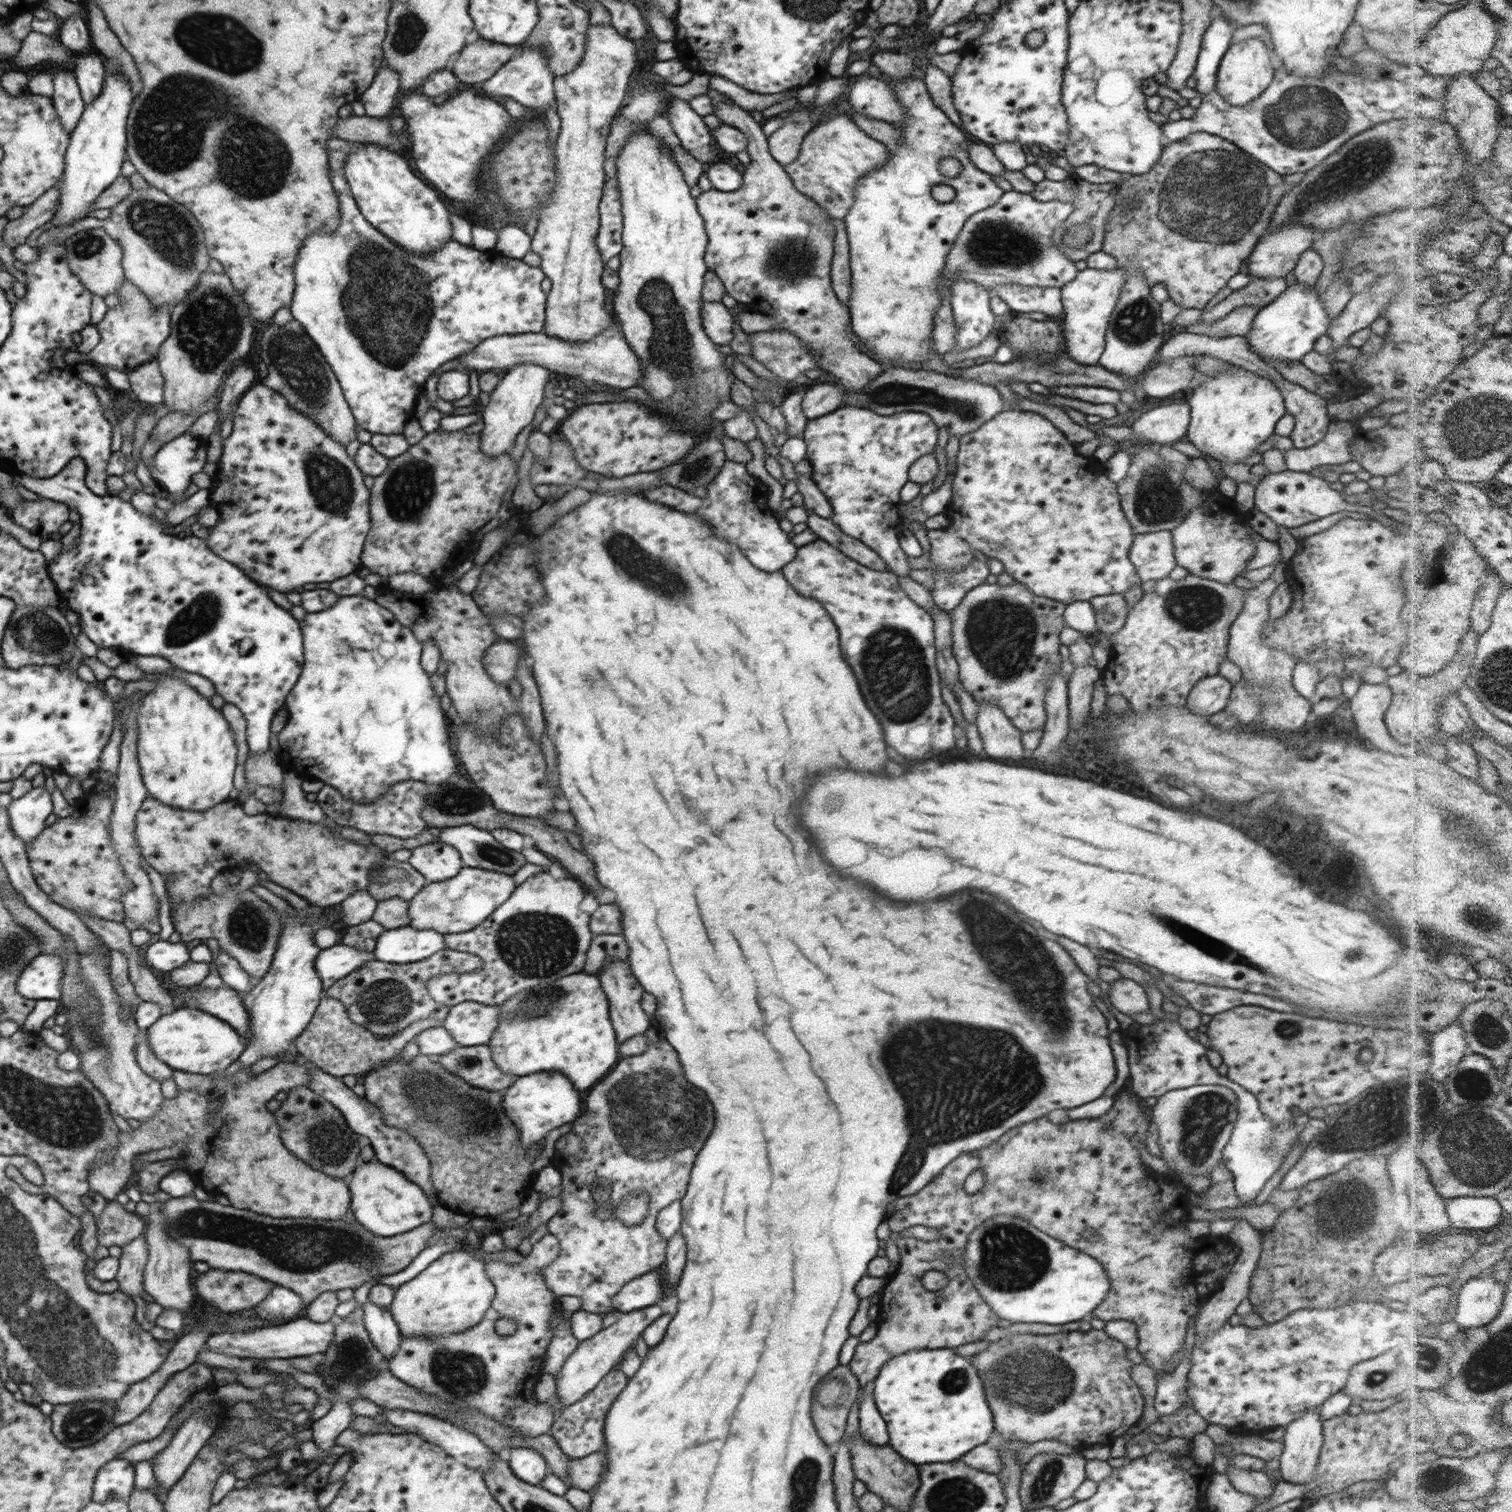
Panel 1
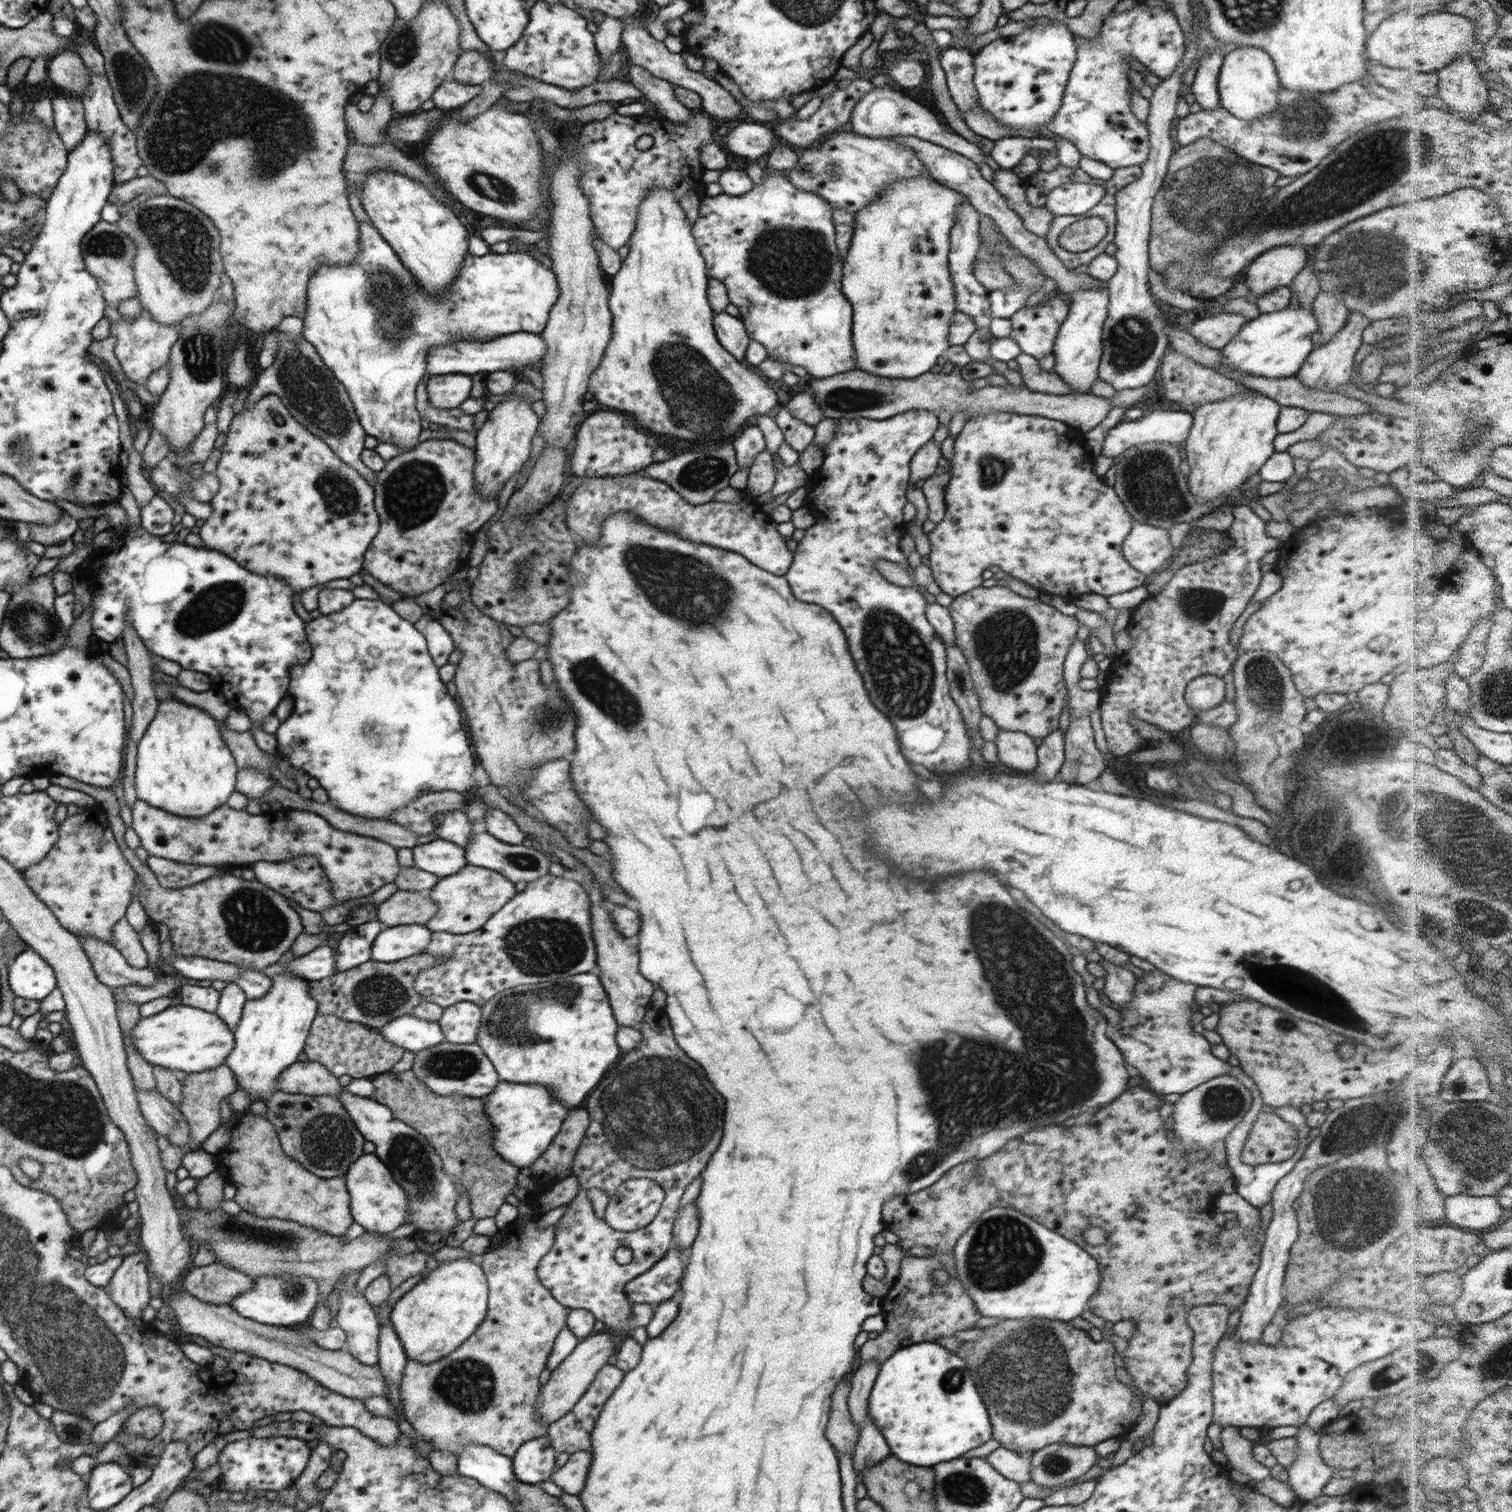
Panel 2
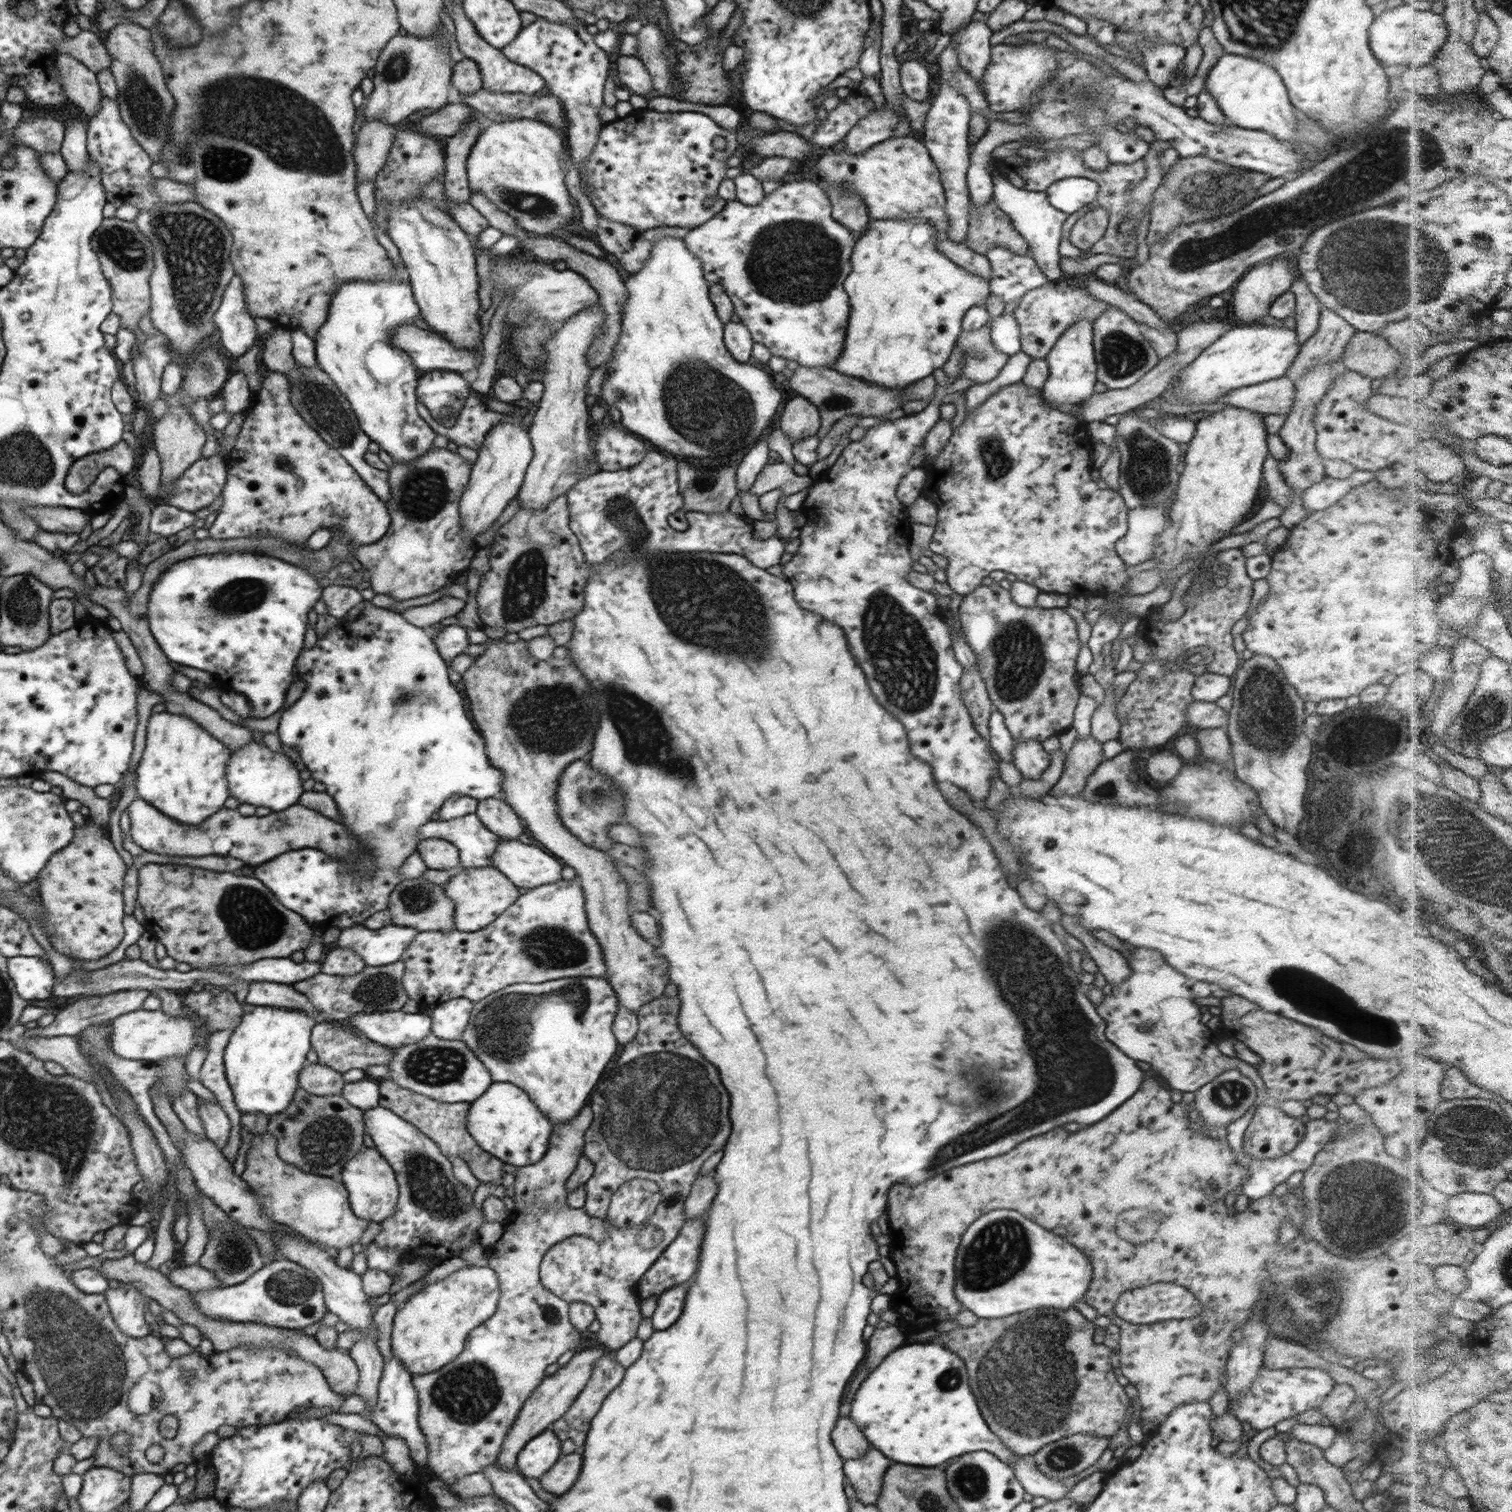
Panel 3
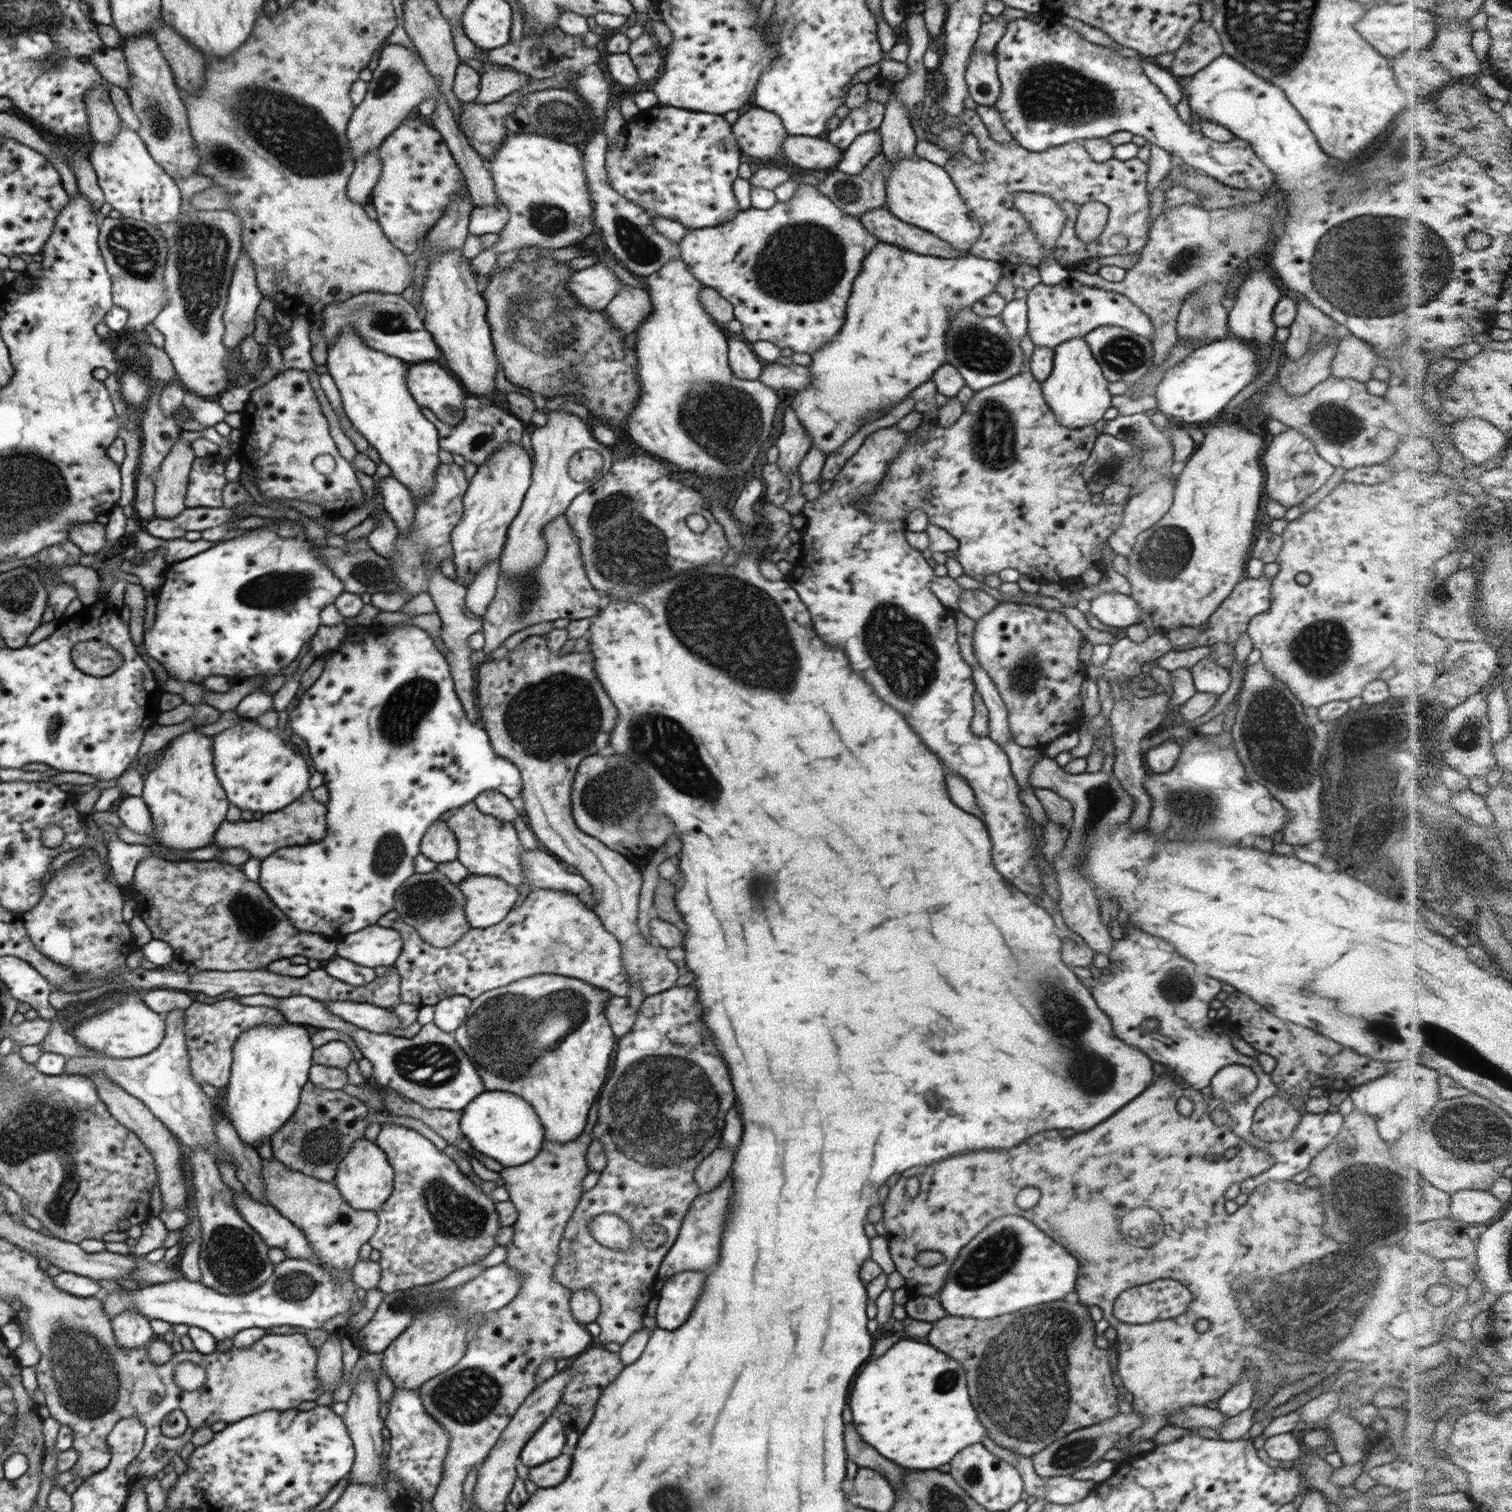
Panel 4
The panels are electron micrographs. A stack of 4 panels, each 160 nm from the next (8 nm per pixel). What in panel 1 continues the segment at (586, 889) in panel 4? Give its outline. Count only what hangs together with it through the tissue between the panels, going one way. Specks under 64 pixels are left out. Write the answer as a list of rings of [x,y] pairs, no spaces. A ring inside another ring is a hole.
[[[471,824],[439,829],[436,835],[439,842],[456,848],[464,867],[514,875],[527,863],[521,851],[506,848],[493,837],[491,831]]]

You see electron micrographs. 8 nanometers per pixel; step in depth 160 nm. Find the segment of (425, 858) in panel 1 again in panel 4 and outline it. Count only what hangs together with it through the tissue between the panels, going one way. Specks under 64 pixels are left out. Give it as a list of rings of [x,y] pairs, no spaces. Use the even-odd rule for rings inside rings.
[[[442,818],[428,828],[419,847],[426,858],[436,863],[452,862],[457,859],[456,837],[447,825],[447,821]]]

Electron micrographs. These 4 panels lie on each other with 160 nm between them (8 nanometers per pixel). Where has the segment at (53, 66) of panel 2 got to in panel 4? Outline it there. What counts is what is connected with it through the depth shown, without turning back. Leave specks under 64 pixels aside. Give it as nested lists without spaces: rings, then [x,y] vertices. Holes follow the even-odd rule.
[[[100,86],[86,94],[87,112],[90,113],[92,138],[108,144],[123,125],[109,94]]]

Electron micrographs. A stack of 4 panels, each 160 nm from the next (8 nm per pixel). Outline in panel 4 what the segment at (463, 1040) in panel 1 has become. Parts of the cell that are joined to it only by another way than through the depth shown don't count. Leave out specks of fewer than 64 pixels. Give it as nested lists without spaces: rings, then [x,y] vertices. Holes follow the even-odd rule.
[[[464,995],[448,996],[434,1005],[433,1023],[447,1033],[454,1031],[464,1022],[472,999]]]

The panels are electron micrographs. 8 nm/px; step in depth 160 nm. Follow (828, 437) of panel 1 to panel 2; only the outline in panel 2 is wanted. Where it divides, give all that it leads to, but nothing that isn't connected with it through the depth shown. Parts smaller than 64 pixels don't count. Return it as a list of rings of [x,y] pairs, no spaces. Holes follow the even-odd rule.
[[[909,410],[886,420],[856,417],[833,418],[832,422],[834,435],[829,444],[822,444],[823,461],[818,472],[811,477],[808,491],[815,523],[798,541],[793,561],[785,574],[786,580],[798,600],[825,608],[843,628],[868,694],[872,686],[872,704],[896,726],[904,758],[942,774],[972,771],[976,768],[968,768],[973,763],[970,761],[966,724],[950,697],[946,678],[946,646],[926,619],[928,602],[915,586],[894,584],[875,569],[875,562],[880,559],[906,562],[903,510],[907,503],[906,488],[910,483],[909,464],[916,452],[932,440],[939,427],[937,414],[929,410]]]

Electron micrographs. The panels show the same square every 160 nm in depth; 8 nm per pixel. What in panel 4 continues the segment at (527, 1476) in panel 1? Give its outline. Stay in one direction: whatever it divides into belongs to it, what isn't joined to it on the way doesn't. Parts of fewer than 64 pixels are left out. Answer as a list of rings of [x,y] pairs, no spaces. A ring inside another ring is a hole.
[[[550,1415],[521,1450],[522,1464],[532,1468],[560,1456],[567,1443],[567,1433],[557,1415]]]

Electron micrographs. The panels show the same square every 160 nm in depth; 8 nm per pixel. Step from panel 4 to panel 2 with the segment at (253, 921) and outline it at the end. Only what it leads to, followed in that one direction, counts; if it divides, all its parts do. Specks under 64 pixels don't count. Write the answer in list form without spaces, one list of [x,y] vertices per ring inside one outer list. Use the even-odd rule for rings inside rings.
[[[56,775],[49,779],[51,784],[62,788],[85,792],[95,798],[96,805],[108,815],[120,842],[120,851],[140,873],[142,884],[138,892],[139,902],[154,925],[169,928],[173,950],[180,956],[197,956],[236,964],[241,968],[262,970],[279,962],[296,937],[304,932],[298,912],[280,893],[261,882],[245,880],[224,872],[202,882],[184,888],[164,888],[148,865],[144,865],[133,849],[125,842],[125,826],[120,818],[120,804],[114,791],[108,787],[92,786],[78,782],[68,776]]]

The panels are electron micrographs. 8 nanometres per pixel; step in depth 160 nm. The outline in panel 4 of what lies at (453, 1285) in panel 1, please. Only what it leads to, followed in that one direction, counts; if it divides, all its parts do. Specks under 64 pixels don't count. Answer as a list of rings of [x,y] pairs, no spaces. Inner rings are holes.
[[[505,1262],[486,1267],[478,1276],[461,1286],[447,1290],[451,1303],[447,1309],[424,1309],[416,1311],[412,1322],[383,1351],[382,1368],[394,1383],[395,1390],[417,1392],[424,1382],[446,1372],[467,1351],[468,1318],[495,1312],[506,1306],[520,1290],[521,1274]]]

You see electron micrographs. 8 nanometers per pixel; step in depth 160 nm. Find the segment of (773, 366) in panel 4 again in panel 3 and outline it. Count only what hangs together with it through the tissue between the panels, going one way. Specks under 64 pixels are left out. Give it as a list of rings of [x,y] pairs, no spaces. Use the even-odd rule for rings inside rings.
[[[800,366],[788,378],[792,390],[817,406],[821,414],[822,426],[817,432],[819,439],[824,438],[837,420],[845,416],[859,414],[865,416],[886,416],[898,408],[902,408],[905,389],[900,387],[886,388],[861,378],[848,376],[832,368]]]

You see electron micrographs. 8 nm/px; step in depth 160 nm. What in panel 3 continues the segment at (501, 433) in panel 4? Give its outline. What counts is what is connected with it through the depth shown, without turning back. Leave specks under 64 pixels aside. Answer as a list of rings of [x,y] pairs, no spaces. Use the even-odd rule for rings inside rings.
[[[471,394],[464,403],[461,413],[455,420],[456,424],[446,427],[440,424],[431,412],[417,401],[418,414],[436,432],[462,446],[469,446],[476,452],[480,450],[484,437],[496,424],[502,421],[514,421],[516,418],[492,411],[486,406],[486,401],[479,394]]]

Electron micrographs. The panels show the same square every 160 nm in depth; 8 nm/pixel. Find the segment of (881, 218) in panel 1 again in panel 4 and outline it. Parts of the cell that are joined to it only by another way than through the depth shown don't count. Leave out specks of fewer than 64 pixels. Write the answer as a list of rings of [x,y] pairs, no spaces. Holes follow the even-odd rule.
[[[876,243],[864,257],[862,268],[859,270],[854,284],[852,284],[852,292],[846,305],[844,326],[835,338],[811,355],[812,362],[809,365],[811,372],[810,384],[806,388],[798,390],[796,397],[794,397],[791,403],[792,408],[797,412],[801,420],[800,424],[806,428],[806,432],[812,437],[811,444],[817,446],[825,456],[832,454],[832,452],[838,450],[848,438],[856,434],[862,426],[868,424],[866,418],[870,415],[878,415],[879,418],[884,416],[888,410],[900,404],[908,393],[911,393],[916,387],[919,387],[928,379],[932,379],[936,369],[947,363],[947,348],[945,346],[947,346],[946,332],[950,326],[949,318],[958,314],[963,308],[972,306],[976,301],[980,301],[984,299],[984,297],[994,293],[1001,274],[1002,269],[1000,263],[996,260],[986,260],[985,258],[978,258],[970,254],[958,258],[924,256],[920,253],[912,252],[910,249],[903,249],[893,244]]]

